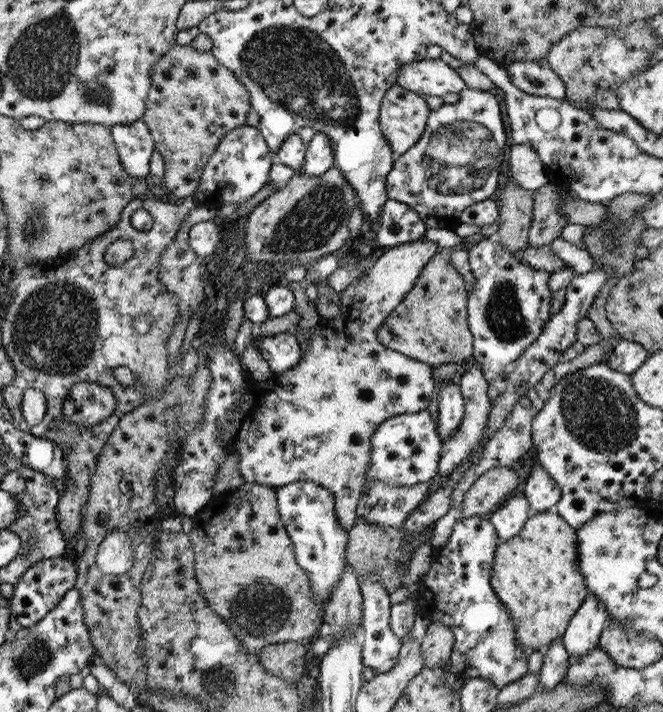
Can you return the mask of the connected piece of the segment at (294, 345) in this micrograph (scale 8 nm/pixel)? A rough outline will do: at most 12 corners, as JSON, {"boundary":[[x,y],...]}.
{"boundary":[[289,332],[262,336],[256,345],[271,370],[296,367],[303,356]]}

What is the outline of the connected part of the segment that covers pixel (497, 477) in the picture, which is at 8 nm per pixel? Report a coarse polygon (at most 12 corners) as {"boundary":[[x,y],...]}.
{"boundary":[[512,468],[486,471],[464,495],[463,518],[491,513],[519,482]]}

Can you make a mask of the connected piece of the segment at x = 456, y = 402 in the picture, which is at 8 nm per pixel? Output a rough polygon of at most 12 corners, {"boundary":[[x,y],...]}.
{"boundary":[[440,383],[437,434],[450,436],[464,418],[459,384]]}

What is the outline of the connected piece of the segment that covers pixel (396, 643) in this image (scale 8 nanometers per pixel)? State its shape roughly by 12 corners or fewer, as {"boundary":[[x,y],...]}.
{"boundary":[[362,577],[359,628],[365,666],[395,667],[402,643],[389,625],[390,594]]}

